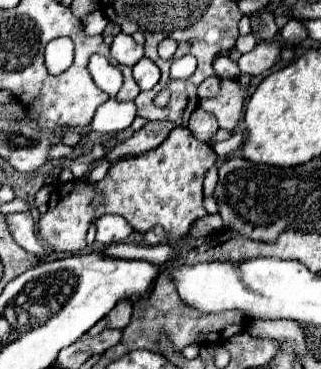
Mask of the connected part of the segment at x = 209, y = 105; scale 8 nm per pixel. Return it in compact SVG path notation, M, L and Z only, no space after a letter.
M221 79L221 91L213 99L199 99L199 105L215 115L221 129L233 131L243 115L243 103L245 103L247 91L241 89L239 81L235 79Z

